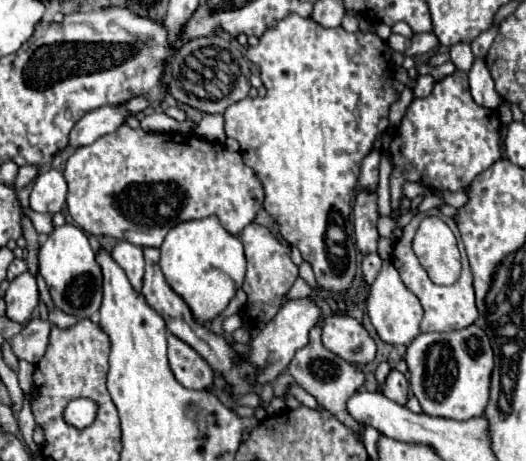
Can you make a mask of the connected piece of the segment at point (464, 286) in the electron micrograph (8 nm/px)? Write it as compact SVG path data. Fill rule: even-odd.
M428 210L428 212L420 212L412 218L412 222L404 228L404 236L396 242L394 246L394 254L392 254L392 264L396 266L396 270L400 272L400 278L402 282L418 296L418 300L422 302L422 308L424 308L424 318L422 318L422 324L420 324L420 332L450 332L450 330L462 330L470 324L476 322L478 318L478 310L476 310L476 304L474 304L474 288L472 288L472 274L470 274L470 268L468 268L467 254L461 240L460 232L454 224L452 218L444 216L440 210ZM426 216L440 216L442 220L446 220L446 224L452 228L453 233L456 235L458 247L462 255L462 274L460 278L452 284L452 286L438 286L434 284L426 270L420 266L416 254L412 252L410 244L412 244L412 238L414 238L414 232L418 228L418 224L426 218Z

